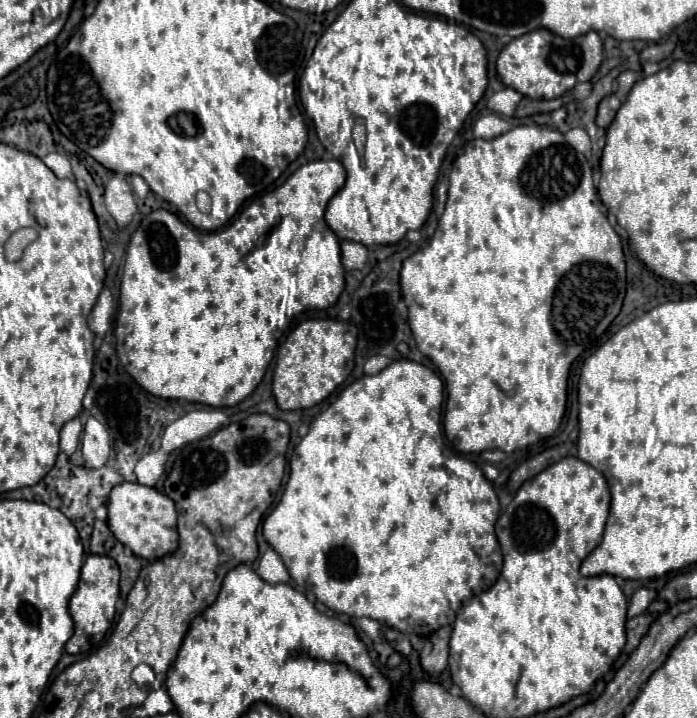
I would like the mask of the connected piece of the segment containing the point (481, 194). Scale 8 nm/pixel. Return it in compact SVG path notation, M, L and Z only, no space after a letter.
M517 126L493 140L471 140L465 146L463 156L457 158L449 176L449 198L445 212L439 218L439 226L429 246L421 248L403 262L401 282L403 300L409 308L409 326L417 348L439 368L447 384L447 404L445 404L445 436L451 446L463 454L479 454L483 450L503 450L513 452L537 444L539 440L551 436L565 414L567 406L567 378L569 368L575 358L579 358L597 338L609 328L621 310L625 298L625 258L617 232L611 228L607 216L599 208L597 190L591 178L591 166L585 156L579 154L565 142L563 134L557 130L543 130L537 126Z

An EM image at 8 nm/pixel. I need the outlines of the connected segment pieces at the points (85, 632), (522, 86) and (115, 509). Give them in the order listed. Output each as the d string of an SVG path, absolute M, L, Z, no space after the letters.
M89 554L83 568L81 568L79 586L69 602L69 614L75 622L75 634L65 644L65 650L69 654L91 652L93 648L97 648L105 640L107 630L111 628L111 622L115 616L117 600L119 600L119 564L109 556Z
M543 28L543 30L533 30L519 38L513 38L497 58L497 72L505 86L515 88L517 92L521 92L527 98L539 100L539 98L559 98L565 92L569 92L575 84L589 82L595 76L595 72L599 70L601 62L603 62L603 42L597 32L587 32L583 36L563 40L557 34L551 34L549 30Z
M123 482L111 490L107 510L109 510L107 524L111 532L121 544L131 548L133 554L145 560L159 560L177 550L179 532L177 532L175 502L171 502L171 498L157 492L155 488L137 482Z

